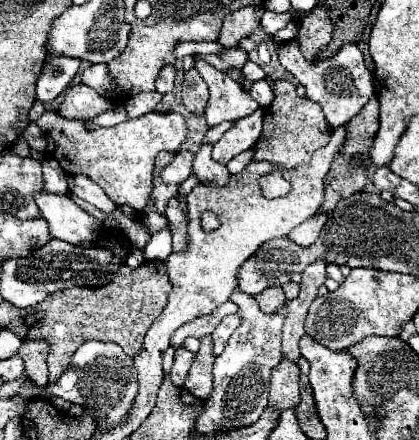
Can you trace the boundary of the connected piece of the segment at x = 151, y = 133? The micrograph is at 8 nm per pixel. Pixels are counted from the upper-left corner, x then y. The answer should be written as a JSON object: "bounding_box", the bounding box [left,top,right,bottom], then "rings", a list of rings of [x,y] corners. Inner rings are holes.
{"bounding_box":[37,111,187,211],"rings":[[[45,111],[37,121],[37,127],[43,133],[43,139],[47,141],[45,155],[59,161],[61,169],[67,175],[87,175],[91,181],[95,181],[117,205],[131,205],[137,211],[141,211],[147,203],[147,197],[153,187],[153,167],[159,151],[171,151],[177,153],[181,149],[181,143],[187,139],[187,121],[181,113],[147,113],[139,119],[129,119],[125,123],[119,123],[115,127],[95,127],[89,129],[83,119],[65,119],[59,111]]]}

